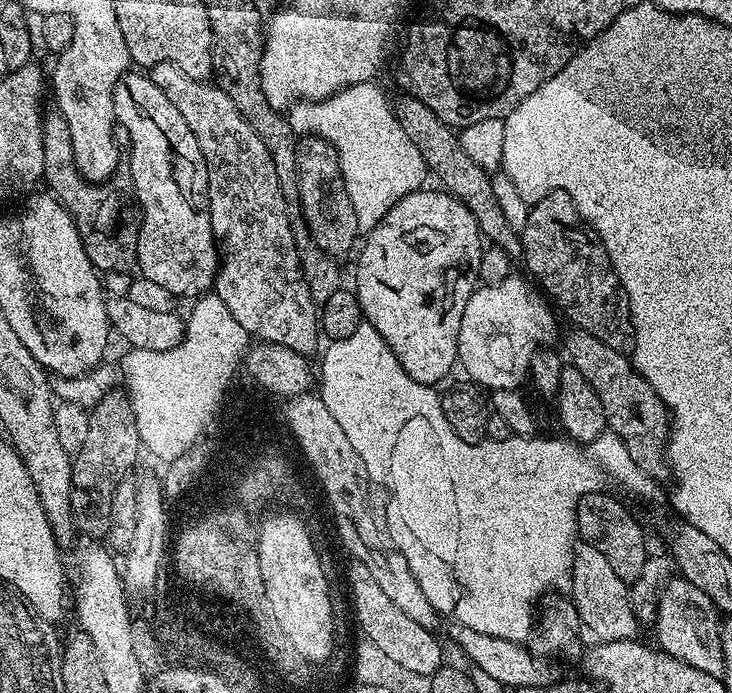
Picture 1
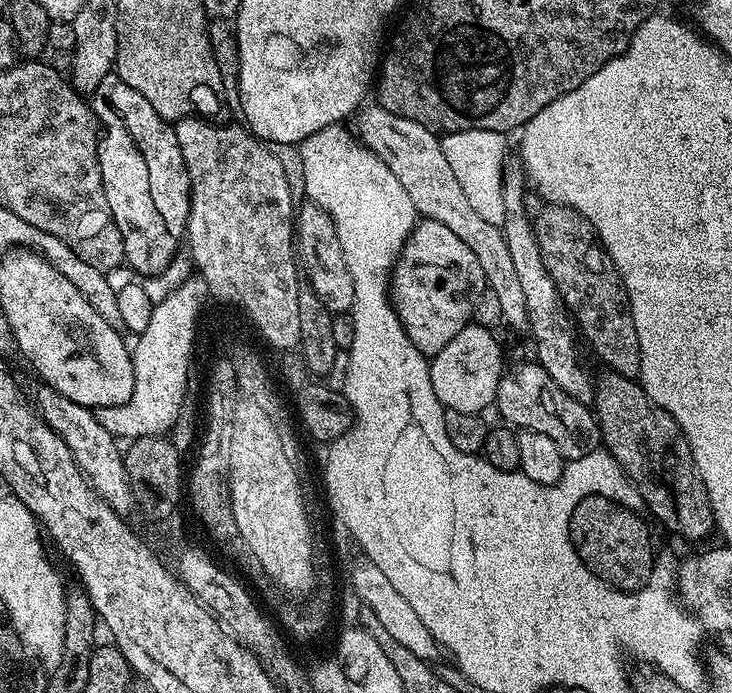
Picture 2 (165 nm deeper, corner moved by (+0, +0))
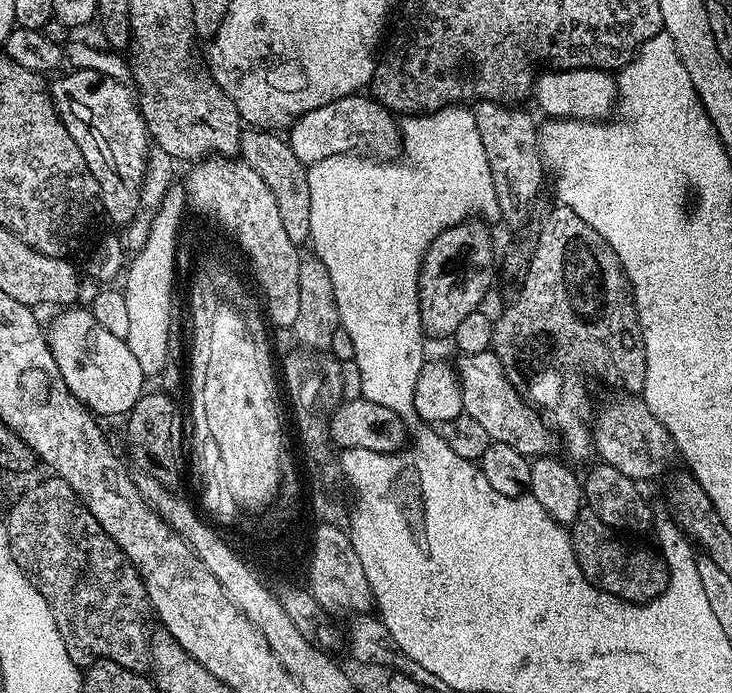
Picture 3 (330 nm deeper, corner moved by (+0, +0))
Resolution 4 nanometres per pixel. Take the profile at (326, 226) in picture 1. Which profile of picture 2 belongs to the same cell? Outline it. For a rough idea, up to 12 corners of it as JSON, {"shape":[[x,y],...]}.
{"shape":[[304,202],[294,216],[299,267],[333,314],[348,314],[354,278],[332,216]]}

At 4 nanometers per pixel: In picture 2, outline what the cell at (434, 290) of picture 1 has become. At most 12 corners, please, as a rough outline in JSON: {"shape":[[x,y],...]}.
{"shape":[[421,219],[390,299],[431,358],[485,288],[470,246]]}

